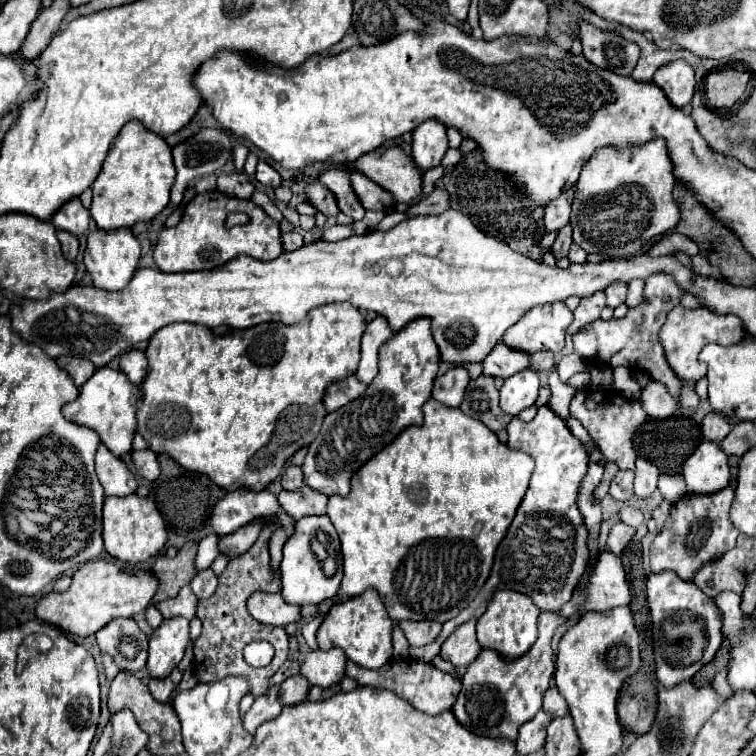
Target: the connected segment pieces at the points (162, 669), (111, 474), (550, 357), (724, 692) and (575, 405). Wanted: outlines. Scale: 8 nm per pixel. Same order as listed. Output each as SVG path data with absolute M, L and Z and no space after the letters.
M171 618L163 620L157 630L153 630L149 638L149 658L147 670L153 678L167 678L173 668L181 662L187 646L191 642L189 636L189 620L187 618Z
M99 444L95 456L95 472L105 490L105 496L129 496L137 488L137 480L127 470L125 462L113 456L103 444Z
M548 350L538 351L530 356L530 369L536 372L551 370L555 367L555 357L553 352Z
M727 667L721 670L721 672L715 676L712 684L715 691L723 698L727 698L727 696L729 697L733 694L731 687L727 682L727 670Z
M599 388L579 390L571 400L571 416L575 416L583 424L583 428L601 448L607 462L615 462L619 470L635 468L637 454L631 438L637 432L637 428L641 428L641 424L647 420L647 412L643 410L641 400L627 398L615 390L599 390Z

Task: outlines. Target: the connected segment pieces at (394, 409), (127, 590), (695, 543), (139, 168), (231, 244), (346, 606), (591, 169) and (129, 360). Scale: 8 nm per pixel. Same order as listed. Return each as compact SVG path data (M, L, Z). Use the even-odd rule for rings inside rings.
M431 318L411 320L393 334L391 342L379 348L379 374L367 390L347 406L329 412L323 420L319 436L311 442L303 462L305 484L325 496L345 496L349 492L351 474L387 446L405 426L421 426L421 406L431 396L433 380L439 370L439 348L431 338ZM337 456L343 462L337 462Z
M93 560L83 564L73 574L73 582L67 592L51 592L43 596L35 612L41 620L61 626L65 632L71 632L75 636L91 636L117 616L133 616L137 612L143 612L155 596L155 586L159 586L159 582L155 582L147 570L123 572L117 570L113 562Z
M725 488L711 496L685 496L671 506L671 516L663 530L651 544L651 568L653 572L673 570L681 578L693 580L699 566L731 550L739 536L739 530L731 524L729 512L735 502L735 490Z
M131 120L113 140L103 168L93 182L91 218L99 230L133 228L137 222L151 220L169 204L174 179L175 166L169 144L139 120Z
M217 190L207 194L197 194L185 208L183 218L173 228L163 228L157 236L155 244L155 264L163 272L195 272L195 270L211 270L227 260L247 254L257 260L275 260L283 252L281 246L281 230L279 222L263 212L251 200L229 198ZM229 212L245 212L249 222L241 228L225 228L225 220Z
M367 590L361 596L355 596L355 598L349 598L347 602L335 604L329 610L323 624L317 630L317 644L321 650L341 648L347 654L347 658L353 660L355 664L375 670L391 660L393 626L395 626L395 622L389 618L377 592Z
M653 138L643 146L627 146L627 150L615 150L613 146L595 150L575 184L573 242L607 258L637 254L651 238L679 224L679 206L675 206L671 194L673 186L673 162L663 138Z
M131 350L127 354L123 354L119 358L121 362L121 370L127 374L127 378L133 382L133 384L141 384L145 374L147 374L147 358L141 350Z

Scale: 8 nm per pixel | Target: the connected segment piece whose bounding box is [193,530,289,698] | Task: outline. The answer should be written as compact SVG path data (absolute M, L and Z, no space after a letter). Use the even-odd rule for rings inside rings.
M263 530L257 542L247 552L231 558L227 568L219 576L217 592L211 598L201 600L197 604L197 616L203 622L203 632L193 642L193 654L195 654L193 672L199 678L199 682L211 684L227 676L245 676L249 680L247 694L255 698L267 692L269 678L279 670L279 666L287 660L287 654L289 654L289 636L283 628L263 626L261 622L255 622L251 614L247 614L247 598L251 596L251 592L267 592L267 594L281 592L281 574L275 572L271 566L267 538L271 538L271 530ZM255 640L267 640L275 648L273 660L263 668L251 666L243 658L243 648Z

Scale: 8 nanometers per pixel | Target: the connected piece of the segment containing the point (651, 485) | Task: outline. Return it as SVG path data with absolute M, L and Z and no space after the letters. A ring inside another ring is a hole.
M637 458L637 468L635 468L635 496L639 500L649 498L655 492L655 488L657 488L657 480L659 480L657 466L653 466L651 462L647 462L645 458Z

